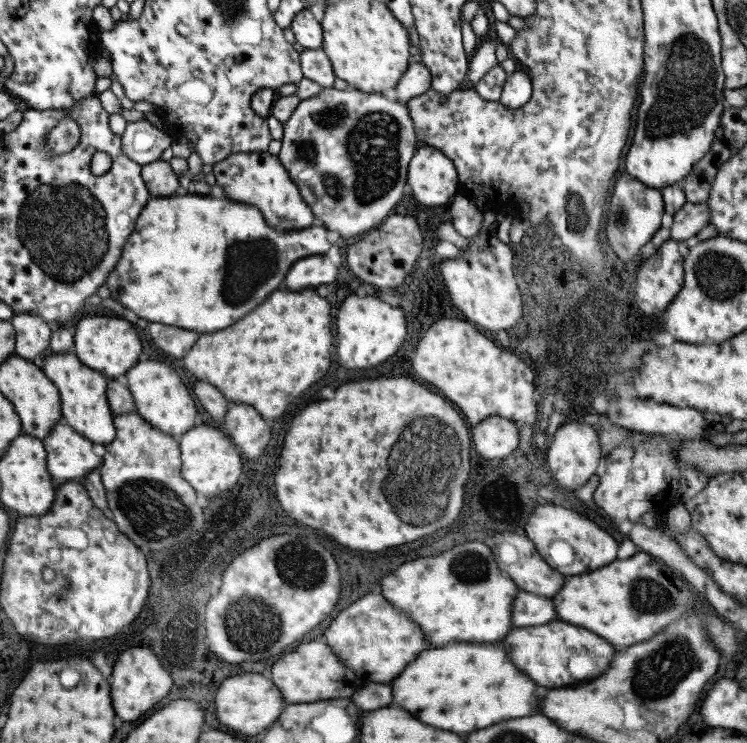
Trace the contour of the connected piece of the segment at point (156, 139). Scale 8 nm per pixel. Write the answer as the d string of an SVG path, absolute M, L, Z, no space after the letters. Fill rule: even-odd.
M145 118L128 122L120 134L119 140L125 156L140 166L159 159L161 152L172 142L169 134L157 129Z

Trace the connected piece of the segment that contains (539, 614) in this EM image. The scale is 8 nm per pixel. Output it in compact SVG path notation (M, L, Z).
M517 592L511 604L511 624L513 626L537 626L553 620L553 606L547 598L539 598L527 592Z

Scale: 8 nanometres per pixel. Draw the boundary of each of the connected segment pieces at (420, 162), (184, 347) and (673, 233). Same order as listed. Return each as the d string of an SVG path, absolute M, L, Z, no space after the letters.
M421 144L410 158L405 174L415 200L425 206L445 204L459 193L454 164L440 150Z
M149 324L147 330L149 330L149 336L153 338L153 342L163 352L167 352L175 358L181 358L198 338L198 333L195 331L188 331L179 327L161 326L161 324Z
M706 201L686 202L673 216L669 233L671 241L683 243L708 225L710 214Z

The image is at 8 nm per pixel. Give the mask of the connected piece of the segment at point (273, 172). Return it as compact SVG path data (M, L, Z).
M266 150L261 152L238 152L212 164L216 193L235 202L257 208L265 222L281 232L307 228L316 223L308 204L303 202L298 188L291 182L277 155Z

